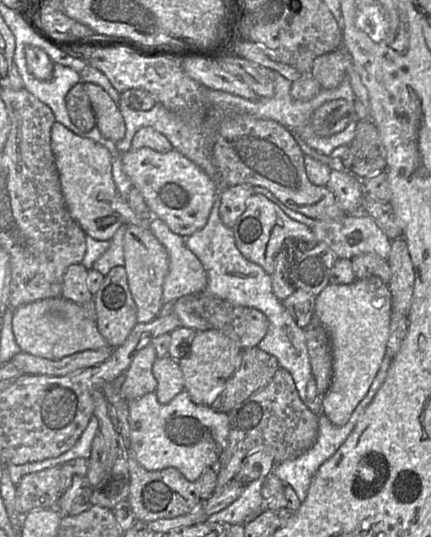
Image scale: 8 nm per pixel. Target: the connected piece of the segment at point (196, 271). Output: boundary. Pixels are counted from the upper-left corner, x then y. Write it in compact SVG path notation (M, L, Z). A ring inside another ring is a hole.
M152 218L149 229L169 255L162 302L175 302L180 297L204 292L207 273L198 257L187 247L185 237L174 233L160 218Z

